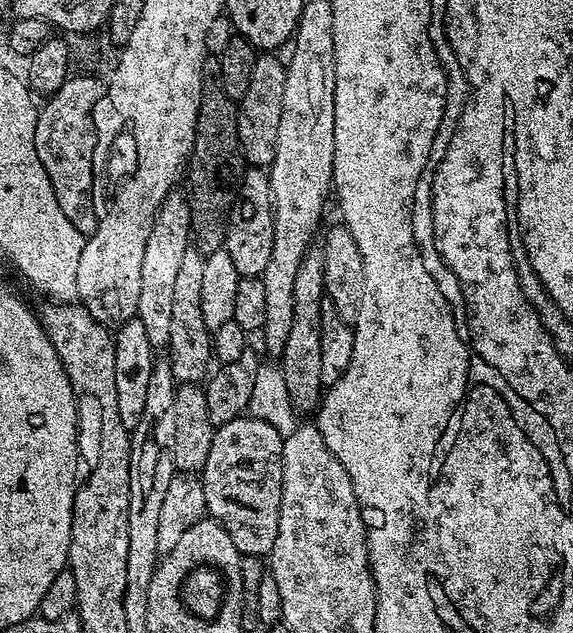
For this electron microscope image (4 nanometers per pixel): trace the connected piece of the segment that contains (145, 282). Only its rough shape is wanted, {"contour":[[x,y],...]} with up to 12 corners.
{"contour":[[187,195],[162,202],[142,258],[135,319],[167,349],[174,285],[192,244]]}

